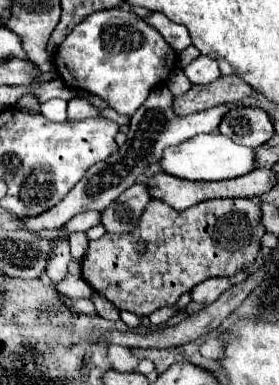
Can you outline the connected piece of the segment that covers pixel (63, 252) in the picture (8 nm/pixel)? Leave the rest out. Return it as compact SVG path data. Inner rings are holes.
M57 242L53 248L53 254L49 258L47 264L47 276L51 278L53 284L61 282L67 278L67 266L71 262L71 254L69 254L69 244L67 242Z

